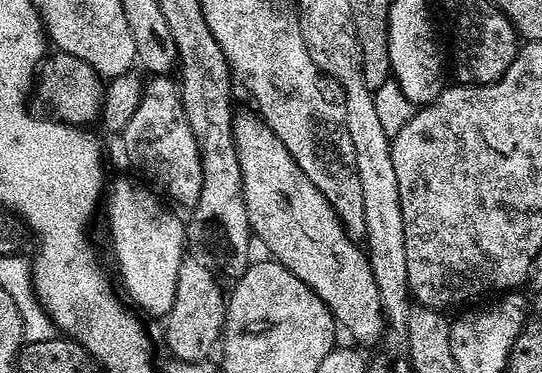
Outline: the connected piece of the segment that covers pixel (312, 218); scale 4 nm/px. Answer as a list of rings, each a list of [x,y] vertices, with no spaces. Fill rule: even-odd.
[[[258,115],[239,116],[233,120],[235,148],[240,162],[240,178],[243,181],[243,198],[245,210],[248,211],[251,230],[256,241],[259,240],[268,248],[270,255],[284,264],[301,282],[308,284],[316,294],[327,303],[327,309],[335,317],[340,329],[348,328],[363,344],[375,344],[385,332],[385,317],[383,314],[381,294],[374,280],[371,261],[368,253],[362,247],[358,248],[356,241],[347,233],[343,223],[337,218],[333,206],[305,178],[305,170],[297,166],[297,162],[285,150],[281,138],[273,134],[271,127]]]

